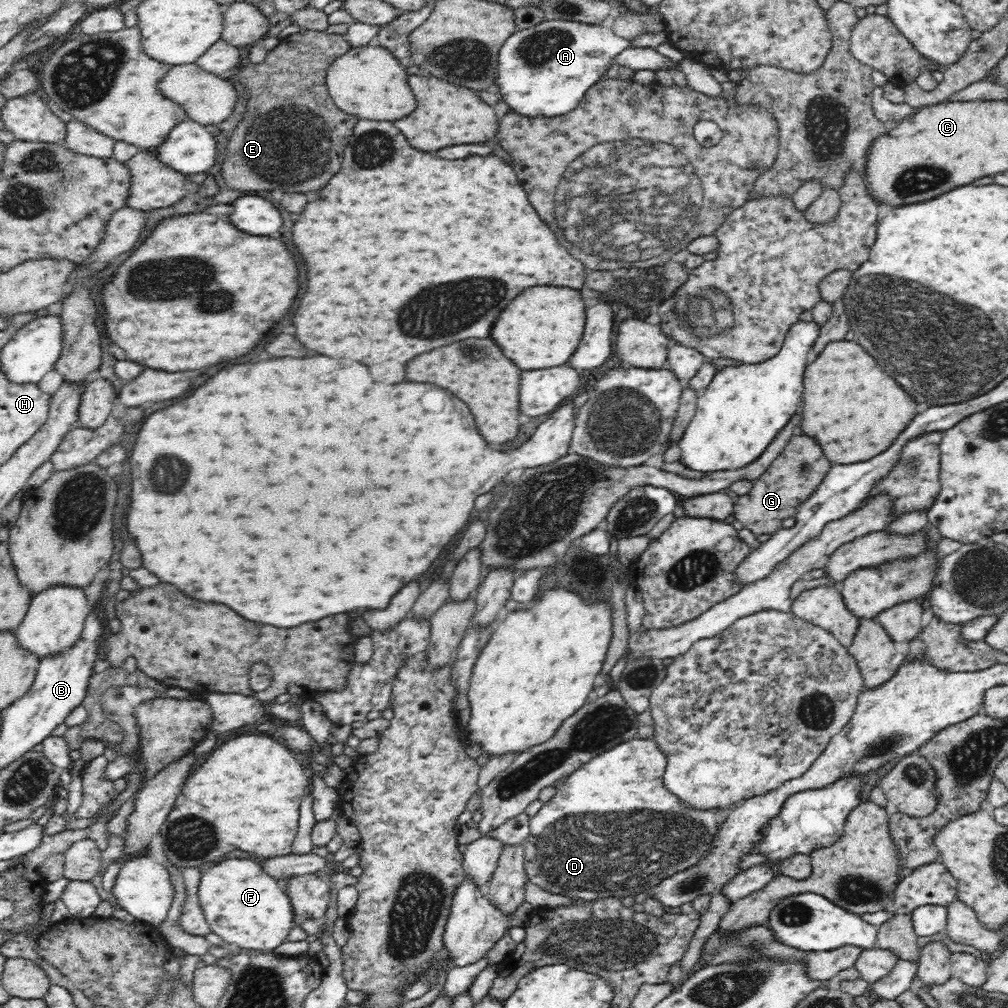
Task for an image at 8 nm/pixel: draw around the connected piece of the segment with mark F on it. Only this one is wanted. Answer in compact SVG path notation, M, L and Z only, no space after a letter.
M247 856L244 860L230 858L230 860L224 860L224 862L212 866L208 872L202 874L196 896L198 896L198 904L202 906L204 919L211 932L218 934L222 940L230 942L230 945L234 945L236 948L269 952L286 942L288 932L297 926L294 922L290 897L286 895L282 885L282 882L266 873L258 862Z

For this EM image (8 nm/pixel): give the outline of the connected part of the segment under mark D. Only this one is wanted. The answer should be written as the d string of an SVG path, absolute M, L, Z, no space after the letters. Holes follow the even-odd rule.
M634 738L599 754L571 773L566 782L557 787L556 794L543 803L537 814L530 817L530 832L523 842L528 881L544 890L581 900L610 896L623 898L646 892L662 882L663 878L694 866L710 850L712 838L719 826L716 814L724 818L726 810L699 811L669 793L662 785L665 768L666 755L658 749L653 738ZM612 812L626 816L644 812L644 816L638 818L646 820L646 824L636 824L636 818L612 818Z

